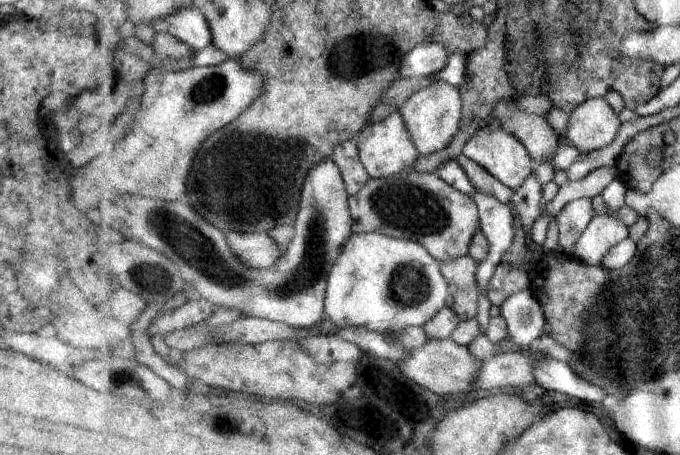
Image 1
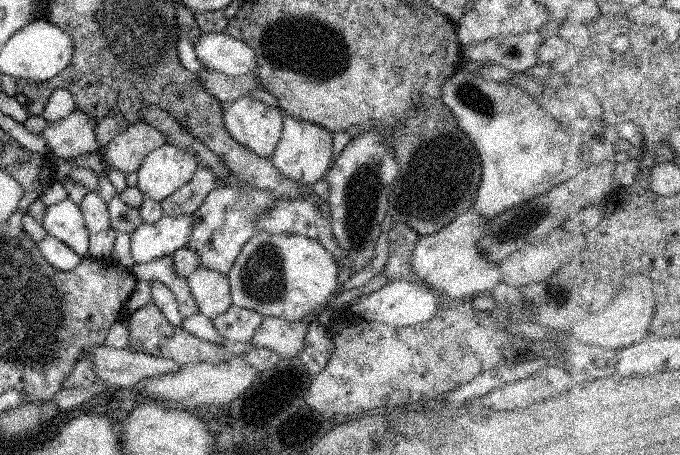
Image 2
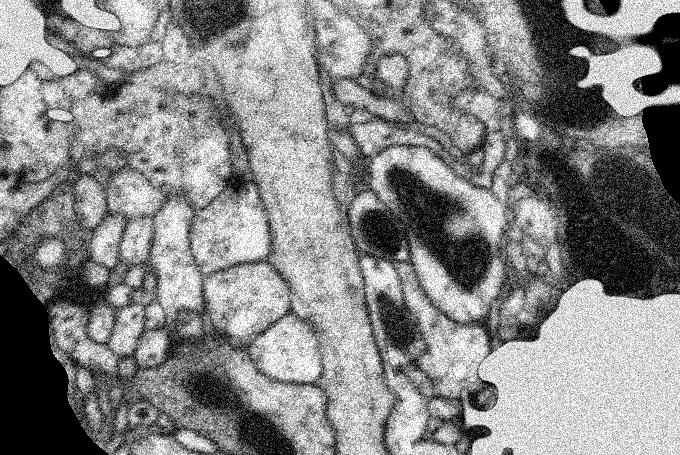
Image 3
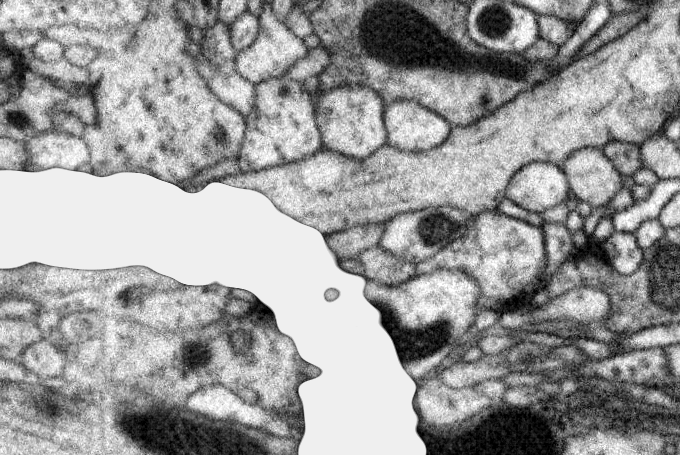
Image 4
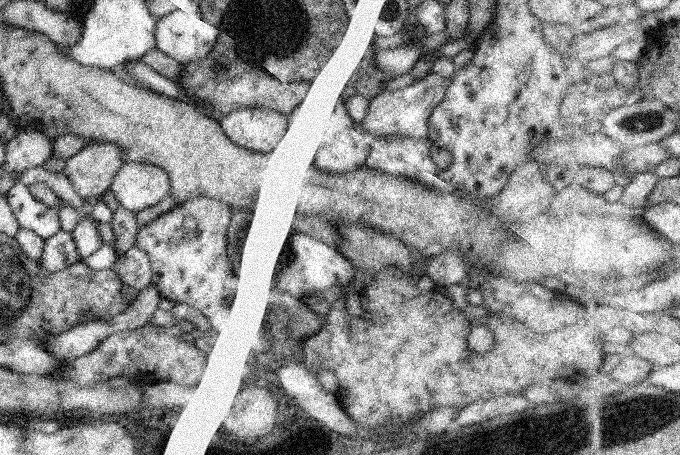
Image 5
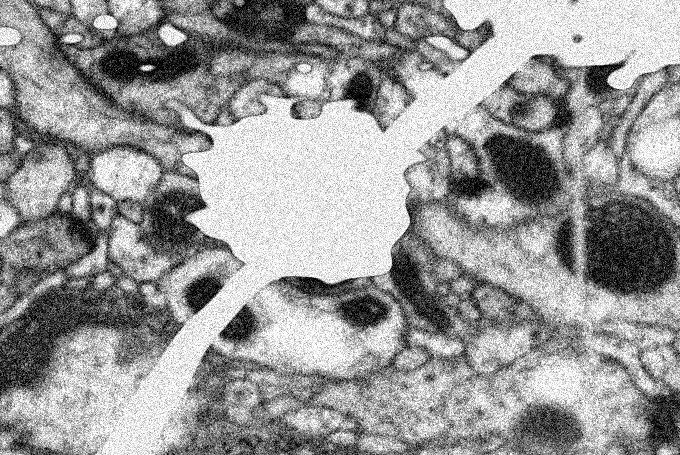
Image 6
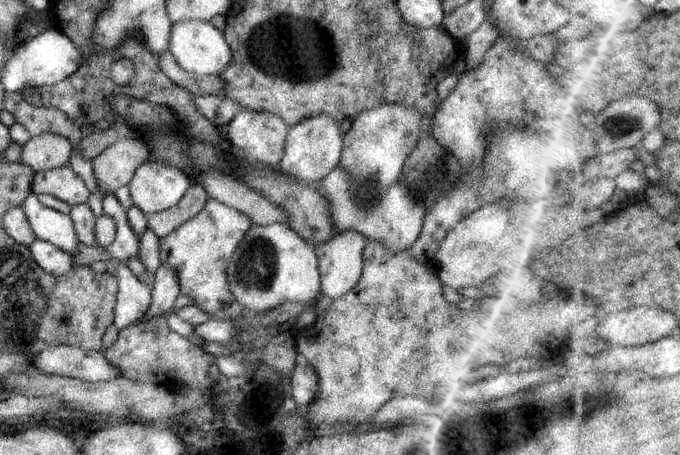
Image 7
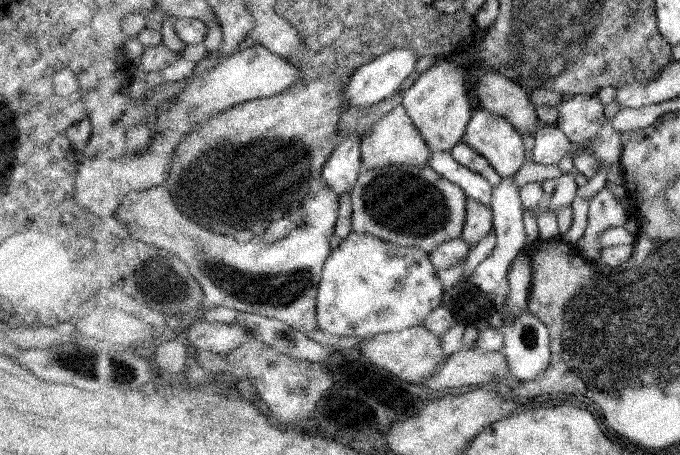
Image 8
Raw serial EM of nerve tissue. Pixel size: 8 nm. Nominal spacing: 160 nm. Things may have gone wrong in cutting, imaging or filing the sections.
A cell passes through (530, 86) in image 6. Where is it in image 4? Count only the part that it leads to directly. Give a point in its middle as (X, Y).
(216, 64)

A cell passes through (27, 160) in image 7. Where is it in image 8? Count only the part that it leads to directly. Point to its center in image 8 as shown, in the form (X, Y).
(580, 119)

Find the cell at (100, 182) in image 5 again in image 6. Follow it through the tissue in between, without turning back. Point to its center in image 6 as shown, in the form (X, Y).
(33, 190)

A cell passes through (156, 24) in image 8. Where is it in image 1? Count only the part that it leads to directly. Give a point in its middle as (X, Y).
(147, 2)

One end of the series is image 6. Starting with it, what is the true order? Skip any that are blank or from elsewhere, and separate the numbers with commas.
6, 3, 4, 5, 7, 2, 1, 8

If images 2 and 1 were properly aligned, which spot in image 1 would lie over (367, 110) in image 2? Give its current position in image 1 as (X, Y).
(312, 110)

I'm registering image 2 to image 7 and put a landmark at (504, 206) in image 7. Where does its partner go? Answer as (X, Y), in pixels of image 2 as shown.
(507, 200)

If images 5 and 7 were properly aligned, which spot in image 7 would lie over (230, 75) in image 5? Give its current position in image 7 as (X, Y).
(231, 80)

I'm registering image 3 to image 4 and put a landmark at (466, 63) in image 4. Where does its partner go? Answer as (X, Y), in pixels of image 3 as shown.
(263, 432)

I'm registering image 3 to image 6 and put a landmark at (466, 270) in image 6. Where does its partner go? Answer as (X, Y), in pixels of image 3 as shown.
(313, 130)

